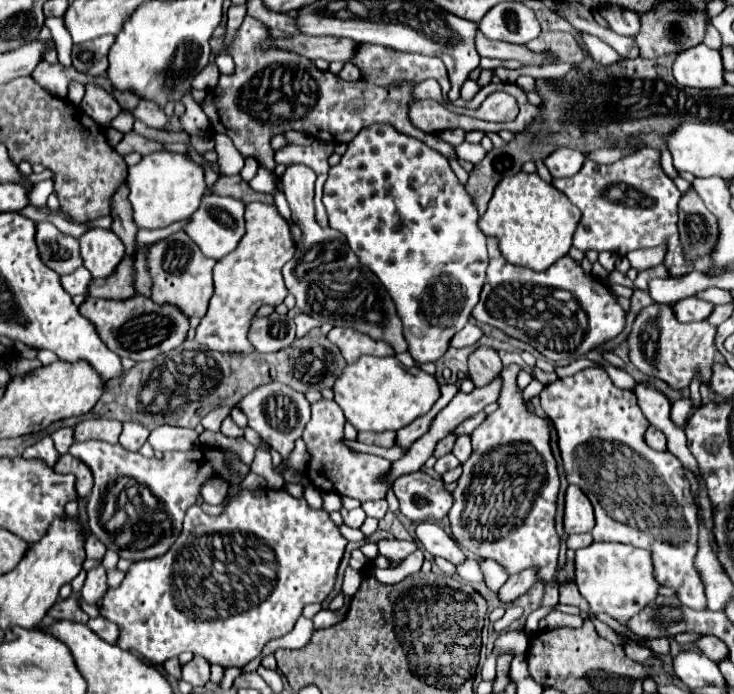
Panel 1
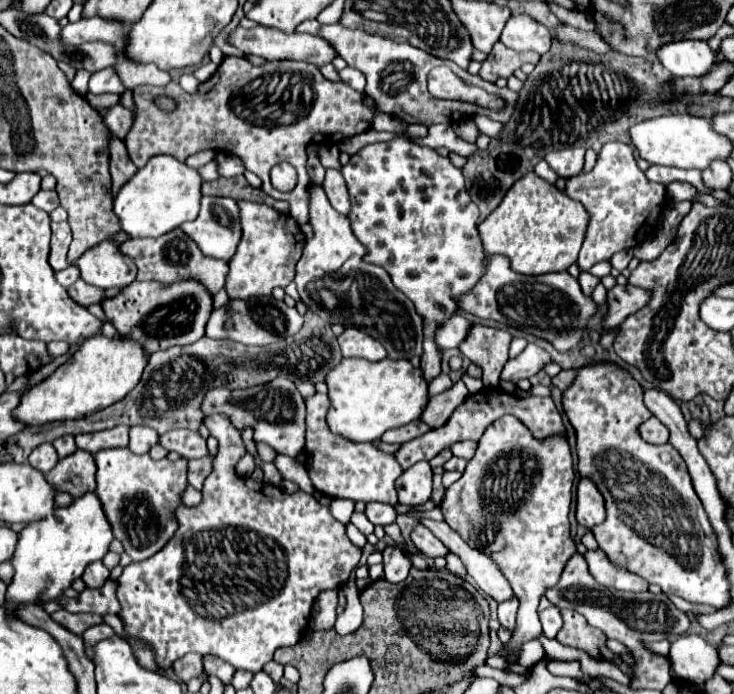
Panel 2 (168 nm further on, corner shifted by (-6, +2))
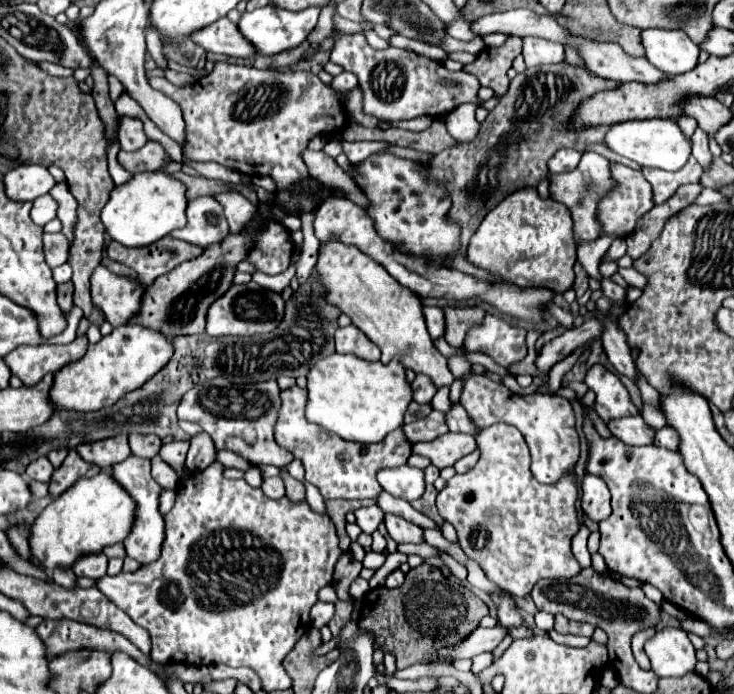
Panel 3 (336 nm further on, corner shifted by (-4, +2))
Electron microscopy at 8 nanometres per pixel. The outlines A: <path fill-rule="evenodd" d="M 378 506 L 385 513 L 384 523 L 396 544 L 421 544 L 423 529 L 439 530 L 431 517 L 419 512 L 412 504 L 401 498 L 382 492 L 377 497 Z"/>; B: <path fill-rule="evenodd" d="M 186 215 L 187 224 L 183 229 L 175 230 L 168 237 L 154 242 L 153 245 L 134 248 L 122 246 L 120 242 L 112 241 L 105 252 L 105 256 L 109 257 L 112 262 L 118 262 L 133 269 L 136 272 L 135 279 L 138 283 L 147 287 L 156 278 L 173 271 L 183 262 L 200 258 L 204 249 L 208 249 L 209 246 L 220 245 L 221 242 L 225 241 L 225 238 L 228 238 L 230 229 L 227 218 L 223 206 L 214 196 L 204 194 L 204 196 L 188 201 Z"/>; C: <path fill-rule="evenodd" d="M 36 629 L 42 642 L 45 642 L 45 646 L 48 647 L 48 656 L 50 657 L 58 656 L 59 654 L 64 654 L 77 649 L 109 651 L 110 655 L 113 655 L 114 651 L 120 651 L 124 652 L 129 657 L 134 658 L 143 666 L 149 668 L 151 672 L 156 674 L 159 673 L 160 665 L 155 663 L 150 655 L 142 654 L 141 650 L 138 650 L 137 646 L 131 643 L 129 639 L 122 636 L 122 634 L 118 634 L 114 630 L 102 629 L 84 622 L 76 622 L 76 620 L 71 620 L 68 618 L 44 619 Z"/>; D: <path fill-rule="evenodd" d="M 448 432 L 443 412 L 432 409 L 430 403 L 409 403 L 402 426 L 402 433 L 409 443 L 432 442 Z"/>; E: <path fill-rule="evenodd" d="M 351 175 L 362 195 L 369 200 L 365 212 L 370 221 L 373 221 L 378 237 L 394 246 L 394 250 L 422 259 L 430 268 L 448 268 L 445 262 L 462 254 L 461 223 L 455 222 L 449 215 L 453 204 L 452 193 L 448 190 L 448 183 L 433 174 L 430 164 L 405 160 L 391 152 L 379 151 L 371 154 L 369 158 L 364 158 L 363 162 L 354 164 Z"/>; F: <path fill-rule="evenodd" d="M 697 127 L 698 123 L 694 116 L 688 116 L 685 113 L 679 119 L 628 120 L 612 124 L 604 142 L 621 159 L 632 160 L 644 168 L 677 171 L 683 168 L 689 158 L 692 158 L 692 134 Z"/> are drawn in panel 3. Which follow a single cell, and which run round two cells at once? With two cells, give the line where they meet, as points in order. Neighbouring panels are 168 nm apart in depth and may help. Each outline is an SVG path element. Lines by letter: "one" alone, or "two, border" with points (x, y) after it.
A: two, border (385, 513), (392, 513), (402, 517), (422, 529)
B: two, border (170, 235), (189, 241), (203, 249)
C: one
D: two, border (432, 409), (424, 417), (404, 423)
E: one
F: two, border (676, 119), (675, 121), (679, 127), (691, 137)

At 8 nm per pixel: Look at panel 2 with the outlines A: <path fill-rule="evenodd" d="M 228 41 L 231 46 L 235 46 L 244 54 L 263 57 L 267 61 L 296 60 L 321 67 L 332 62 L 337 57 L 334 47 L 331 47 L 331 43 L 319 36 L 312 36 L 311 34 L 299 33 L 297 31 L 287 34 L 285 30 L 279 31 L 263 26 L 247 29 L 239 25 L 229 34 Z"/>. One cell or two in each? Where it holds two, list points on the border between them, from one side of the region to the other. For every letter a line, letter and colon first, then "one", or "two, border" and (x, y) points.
A: one

